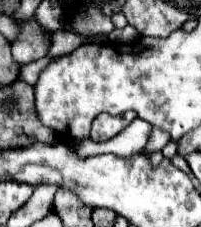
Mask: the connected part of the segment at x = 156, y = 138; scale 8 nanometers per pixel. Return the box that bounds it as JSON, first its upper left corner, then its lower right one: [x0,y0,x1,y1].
[143,127,171,157]

